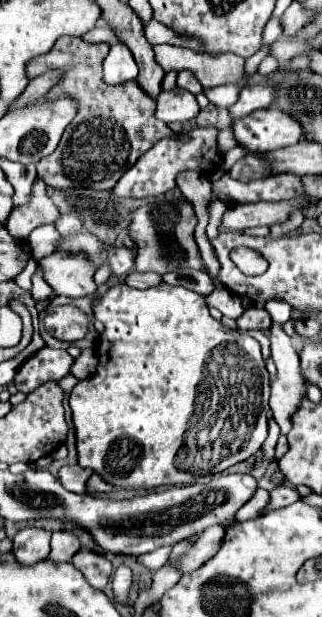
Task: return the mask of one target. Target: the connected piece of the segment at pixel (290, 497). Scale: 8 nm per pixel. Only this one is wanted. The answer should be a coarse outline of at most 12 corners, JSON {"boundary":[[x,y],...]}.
{"boundary":[[276,486],[260,514],[300,500],[294,488]]}

